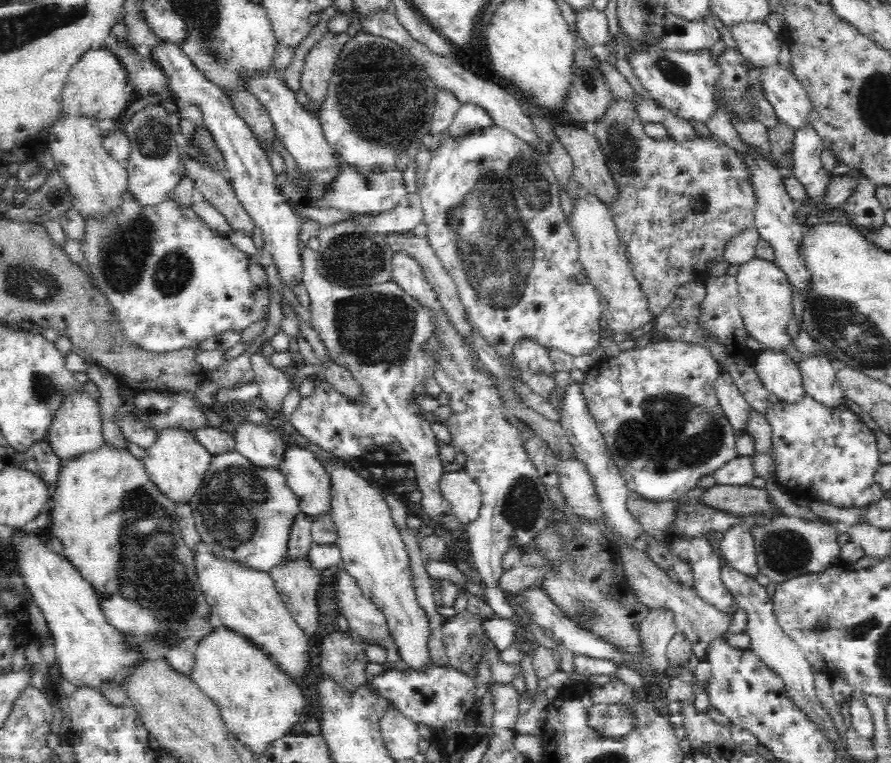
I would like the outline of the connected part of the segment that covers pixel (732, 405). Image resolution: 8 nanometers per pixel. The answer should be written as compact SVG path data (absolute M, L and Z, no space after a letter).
M727 371L720 372L716 378L714 388L720 406L724 409L730 424L735 430L744 430L744 422L746 422L746 416L748 416L746 408L749 404L745 401L736 383L734 383L732 376Z

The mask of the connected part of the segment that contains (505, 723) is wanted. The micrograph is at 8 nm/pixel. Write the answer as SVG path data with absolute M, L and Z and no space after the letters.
M489 684L493 693L494 716L492 725L496 728L512 729L519 716L519 693L511 684Z

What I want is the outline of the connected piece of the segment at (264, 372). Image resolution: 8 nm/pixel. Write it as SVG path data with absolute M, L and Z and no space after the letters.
M258 351L250 356L250 363L255 371L258 395L262 397L268 408L278 412L292 386L289 377L282 370L270 366Z

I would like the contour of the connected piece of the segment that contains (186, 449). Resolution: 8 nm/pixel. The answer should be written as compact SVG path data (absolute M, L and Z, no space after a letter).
M166 426L156 432L154 442L145 448L146 455L143 458L148 474L154 484L168 498L176 500L188 500L194 498L198 486L202 484L204 472L210 466L213 455L197 439L193 430L186 430L182 426Z

